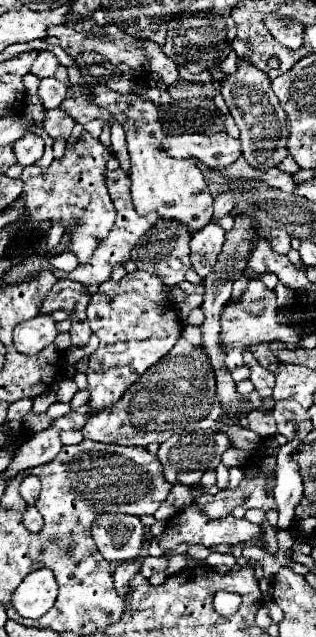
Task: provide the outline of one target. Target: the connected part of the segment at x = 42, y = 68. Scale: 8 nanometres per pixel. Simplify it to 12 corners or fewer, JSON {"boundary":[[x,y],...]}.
{"boundary":[[41,51],[31,65],[39,79],[53,77],[59,67],[57,57]]}

